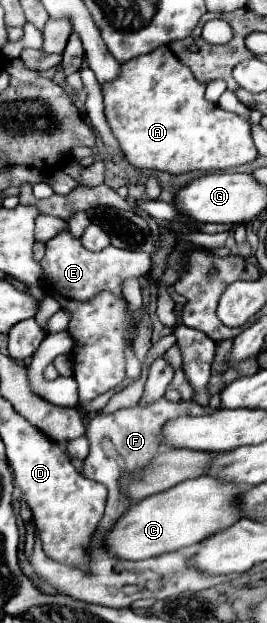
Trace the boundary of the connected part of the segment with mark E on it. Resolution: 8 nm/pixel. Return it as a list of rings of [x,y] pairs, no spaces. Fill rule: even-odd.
[[[63,230],[61,234],[57,234],[47,242],[47,252],[41,260],[41,266],[45,268],[45,274],[49,278],[49,286],[53,292],[59,292],[61,296],[69,296],[75,300],[89,300],[101,290],[109,290],[121,296],[121,282],[125,278],[145,276],[151,270],[153,260],[149,253],[129,252],[113,246],[101,252],[89,252],[83,248],[81,240],[73,238],[69,230]]]

